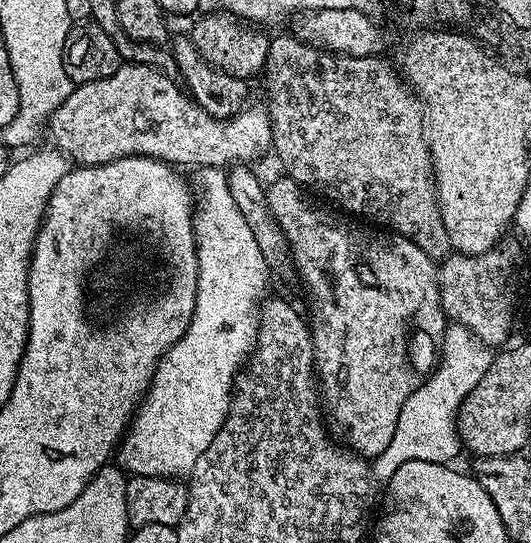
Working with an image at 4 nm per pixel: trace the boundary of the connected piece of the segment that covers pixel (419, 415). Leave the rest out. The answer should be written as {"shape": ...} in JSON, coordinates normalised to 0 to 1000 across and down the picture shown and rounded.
{"shape":[[[846,591],[838,599],[836,626],[829,634],[829,657],[819,681],[804,691],[806,698],[800,703],[797,698],[785,709],[780,724],[765,737],[765,744],[757,744],[757,759],[750,759],[750,788],[742,788],[734,825],[727,825],[727,832],[714,836],[699,853],[701,871],[710,890],[729,890],[731,882],[742,877],[742,869],[766,849],[814,849],[844,855],[853,849],[849,843],[859,834],[868,834],[870,816],[866,797],[859,794],[859,768],[866,757],[870,737],[878,737],[878,729],[896,713],[900,700],[908,700],[908,692],[915,692],[915,678],[923,678],[928,657],[928,639],[921,637],[917,630],[906,630],[902,622],[895,622],[876,600],[855,591]]]}

